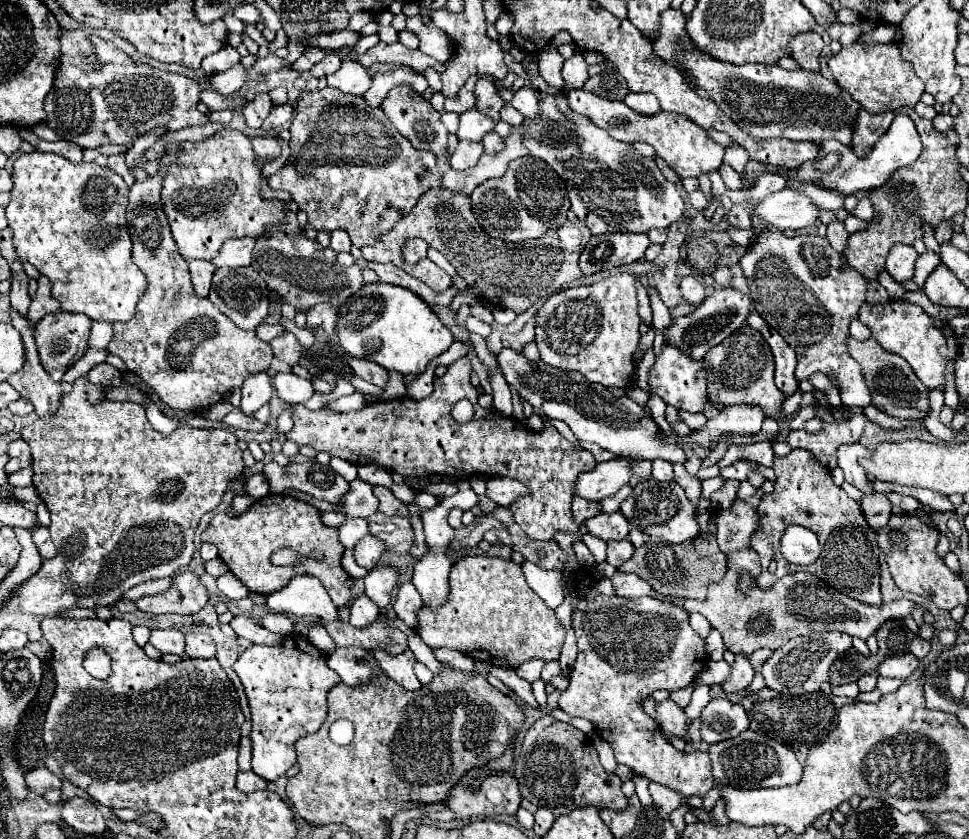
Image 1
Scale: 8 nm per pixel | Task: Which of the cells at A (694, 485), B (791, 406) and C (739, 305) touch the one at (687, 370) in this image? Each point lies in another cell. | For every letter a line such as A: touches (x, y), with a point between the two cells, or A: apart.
A: apart
B: apart
C: touches (684, 351)

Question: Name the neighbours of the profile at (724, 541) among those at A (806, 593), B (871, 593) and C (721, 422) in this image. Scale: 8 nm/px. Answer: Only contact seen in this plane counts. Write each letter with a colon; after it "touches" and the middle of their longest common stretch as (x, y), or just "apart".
A: touches (737, 550)
B: touches (755, 527)
C: apart

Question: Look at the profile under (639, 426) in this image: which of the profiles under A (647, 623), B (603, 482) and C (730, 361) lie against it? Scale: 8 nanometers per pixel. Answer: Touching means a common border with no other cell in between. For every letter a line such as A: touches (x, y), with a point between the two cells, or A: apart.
A: apart
B: touches (627, 456)
C: apart

